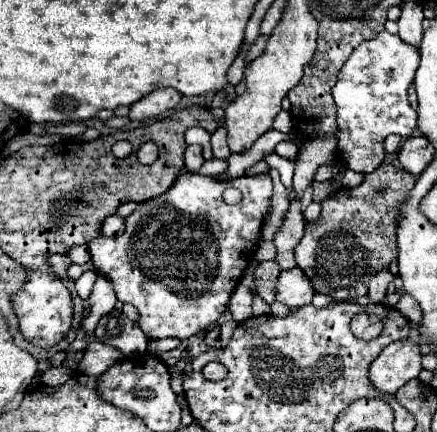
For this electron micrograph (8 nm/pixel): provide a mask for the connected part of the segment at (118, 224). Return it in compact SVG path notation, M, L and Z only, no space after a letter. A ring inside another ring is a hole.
M109 216L103 222L105 236L119 236L119 234L123 234L123 228L125 228L125 218L121 218L121 216Z

